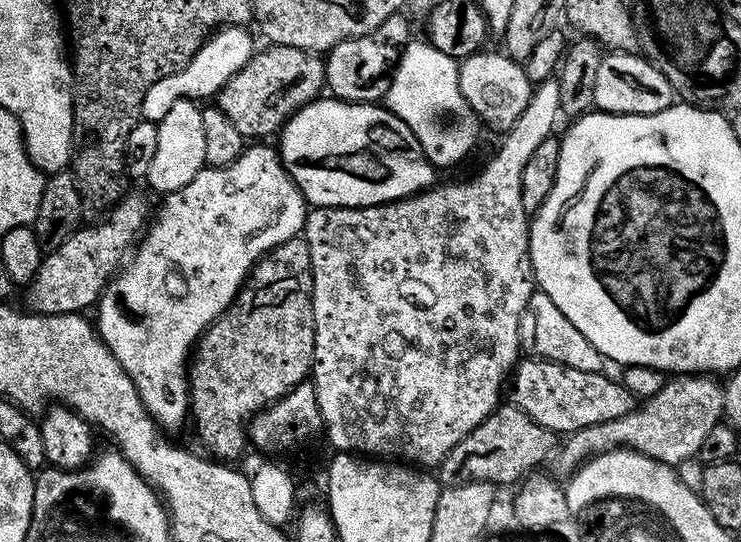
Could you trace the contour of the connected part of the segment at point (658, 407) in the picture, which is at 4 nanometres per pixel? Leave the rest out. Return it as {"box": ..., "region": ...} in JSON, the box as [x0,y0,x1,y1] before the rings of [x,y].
{"box":[555,374,724,478],"region":[[[708,374],[677,375],[665,382],[654,398],[643,401],[630,414],[571,433],[565,439],[568,441],[565,444],[563,441],[555,453],[556,472],[563,478],[571,477],[584,461],[615,448],[630,448],[633,452],[675,466],[691,456],[699,457],[706,438],[710,438],[710,430],[721,423],[723,415],[724,385],[719,379]]]}

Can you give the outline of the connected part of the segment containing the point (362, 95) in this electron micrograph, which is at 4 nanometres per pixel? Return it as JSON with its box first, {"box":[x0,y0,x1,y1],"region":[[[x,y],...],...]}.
{"box":[323,14,409,104],"region":[[[397,14],[386,18],[386,22],[382,22],[382,26],[370,34],[338,42],[338,46],[331,48],[323,57],[327,91],[335,99],[347,100],[349,104],[375,104],[383,101],[388,95],[396,64],[409,39],[408,20],[404,14]]]}

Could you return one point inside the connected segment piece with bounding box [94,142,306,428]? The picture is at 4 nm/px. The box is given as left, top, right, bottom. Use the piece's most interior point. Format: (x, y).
(198, 249)

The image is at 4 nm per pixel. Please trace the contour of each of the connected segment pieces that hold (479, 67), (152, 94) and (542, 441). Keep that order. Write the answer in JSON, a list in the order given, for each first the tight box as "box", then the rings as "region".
[{"box":[458,50,534,134],"region":[[[479,50],[459,61],[458,82],[462,86],[462,96],[480,119],[481,125],[488,127],[489,124],[497,134],[503,134],[514,126],[514,122],[518,122],[518,118],[522,118],[522,110],[526,110],[530,102],[534,85],[525,74],[521,61],[513,60],[500,50],[486,51]]]},{"box":[140,25,256,124],"region":[[[228,25],[209,35],[186,67],[160,78],[153,86],[147,88],[140,107],[141,119],[157,124],[166,118],[167,111],[178,100],[190,99],[198,102],[203,100],[202,98],[215,97],[220,88],[255,55],[256,45],[254,46],[254,40],[248,30],[241,25]]]},{"box":[438,402,557,486],"region":[[[504,402],[481,424],[474,426],[474,430],[470,430],[470,434],[466,434],[466,438],[462,438],[462,442],[454,446],[454,450],[450,450],[450,454],[446,454],[446,458],[438,466],[438,479],[444,486],[469,484],[472,480],[493,486],[515,485],[529,474],[535,473],[539,469],[536,467],[548,455],[548,459],[553,455],[557,444],[557,433],[538,426],[538,422],[530,418],[530,414],[526,414],[515,404]]]}]

